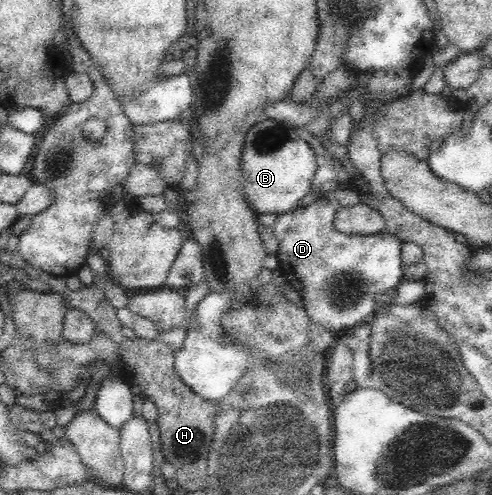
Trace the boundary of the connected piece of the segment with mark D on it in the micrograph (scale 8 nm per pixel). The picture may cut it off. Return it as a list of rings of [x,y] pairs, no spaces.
[[[343,177],[339,187],[328,197],[315,199],[314,202],[304,207],[297,207],[295,210],[280,214],[274,223],[270,223],[277,240],[280,242],[276,256],[278,269],[284,276],[285,282],[301,296],[303,307],[305,307],[310,320],[334,333],[337,330],[343,330],[343,328],[353,328],[359,322],[369,320],[380,301],[377,299],[377,294],[382,295],[388,290],[396,289],[405,278],[405,265],[401,260],[402,241],[399,238],[389,237],[386,230],[363,236],[362,234],[337,232],[333,228],[332,222],[338,210],[359,203],[363,193],[365,192],[357,188],[351,178]]]

